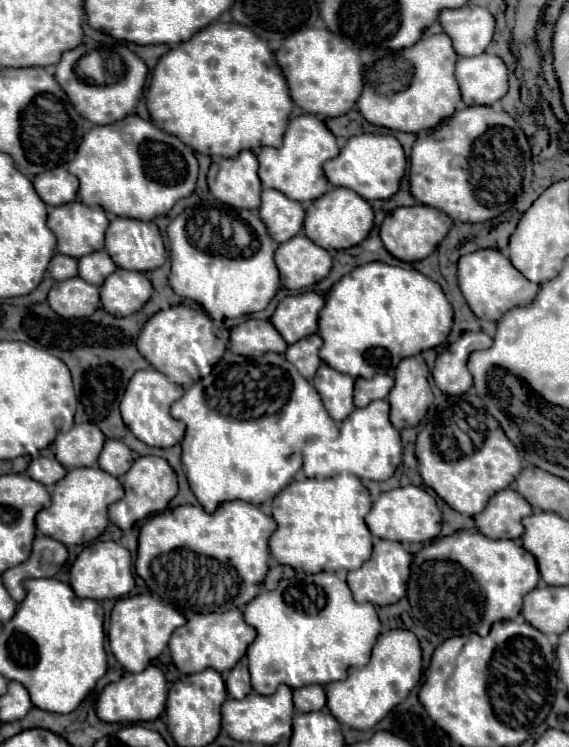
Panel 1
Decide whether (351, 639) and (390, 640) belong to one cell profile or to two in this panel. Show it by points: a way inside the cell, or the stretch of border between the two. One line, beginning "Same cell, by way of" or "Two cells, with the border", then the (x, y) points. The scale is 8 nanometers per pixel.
Two cells, with the border (324, 686), (335, 681), (346, 680), (346, 676), (348, 676), (348, 672), (352, 668), (365, 667), (370, 661), (370, 654), (377, 637), (384, 629)

